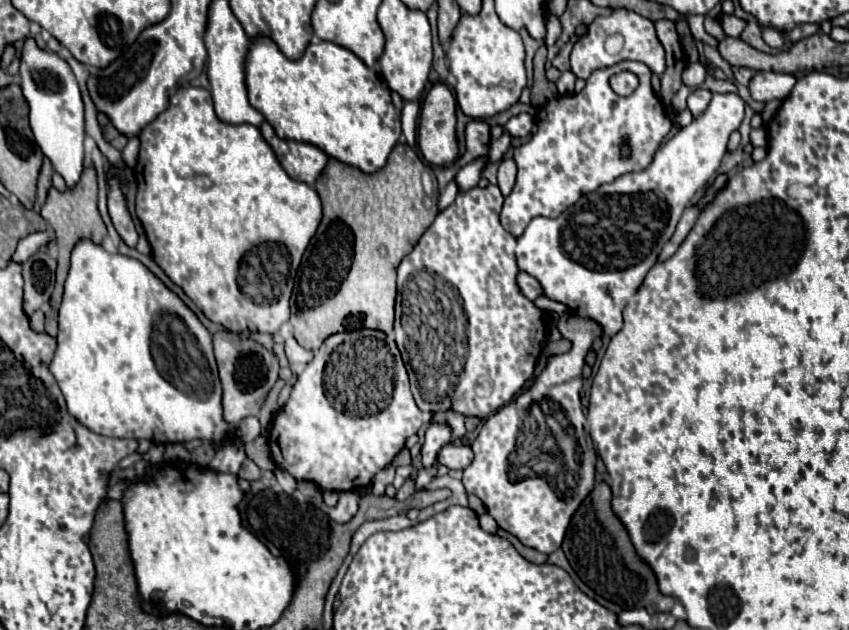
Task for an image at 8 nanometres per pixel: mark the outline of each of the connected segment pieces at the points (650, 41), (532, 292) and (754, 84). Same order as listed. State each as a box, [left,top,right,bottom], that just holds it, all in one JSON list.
[[571,10,665,80],[517,272,543,300],[751,72,797,102]]

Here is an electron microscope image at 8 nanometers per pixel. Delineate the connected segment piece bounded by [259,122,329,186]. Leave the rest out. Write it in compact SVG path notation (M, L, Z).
M263 122L259 130L261 130L263 138L269 142L269 146L273 148L273 152L275 152L279 164L283 166L283 170L287 172L287 176L297 182L305 182L305 184L313 186L317 176L325 168L329 156L313 144L281 140L269 122Z

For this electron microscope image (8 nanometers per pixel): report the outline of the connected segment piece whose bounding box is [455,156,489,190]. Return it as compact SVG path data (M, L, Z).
M485 156L485 158L477 158L477 160L469 162L467 166L463 166L463 168L457 172L457 176L455 176L457 186L459 186L461 190L471 190L473 186L477 186L477 182L479 182L483 170L487 168L487 164L489 164L489 158Z

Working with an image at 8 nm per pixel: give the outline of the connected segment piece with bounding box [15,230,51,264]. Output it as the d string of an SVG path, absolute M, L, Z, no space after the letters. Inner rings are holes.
M47 230L47 232L35 232L35 234L29 234L29 236L21 238L19 250L17 250L17 254L15 254L15 256L17 256L17 262L23 264L29 256L33 256L33 254L39 250L39 246L47 244L49 238L51 238L51 232L49 232L49 230Z

